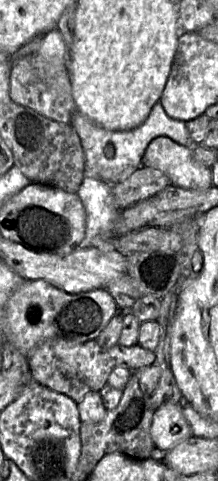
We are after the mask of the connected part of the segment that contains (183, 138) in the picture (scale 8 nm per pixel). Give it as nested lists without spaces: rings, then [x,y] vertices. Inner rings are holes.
[[[159,101],[153,105],[145,122],[132,130],[107,130],[78,111],[74,113],[70,125],[81,141],[85,155],[86,177],[94,177],[109,184],[129,177],[141,165],[147,146],[156,137],[166,136],[176,143],[190,148],[199,145],[192,141],[186,123],[169,117]]]

